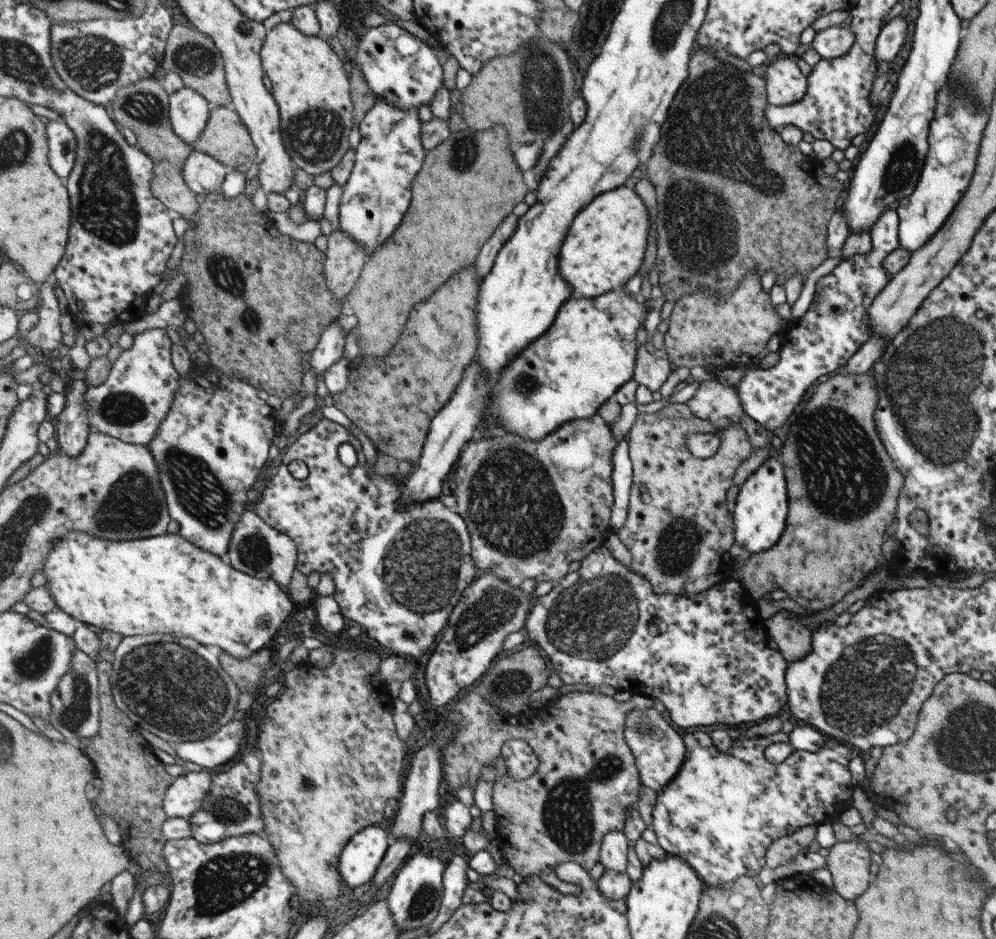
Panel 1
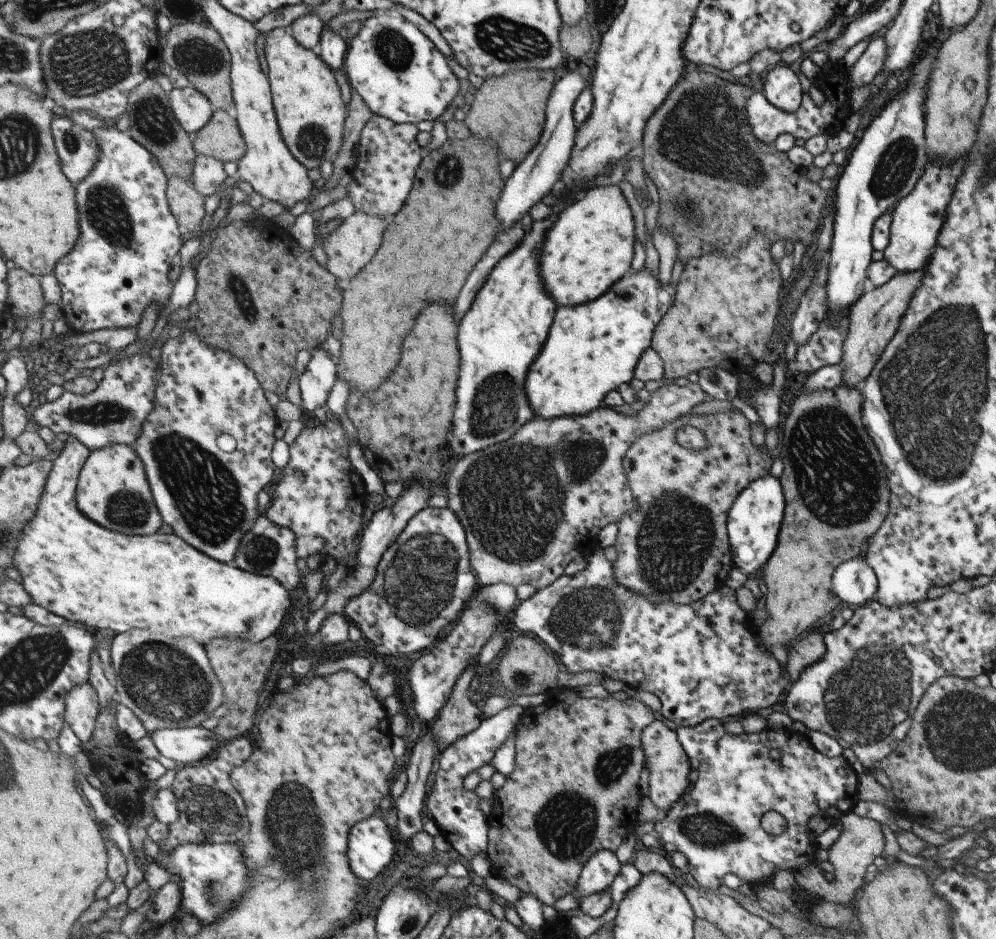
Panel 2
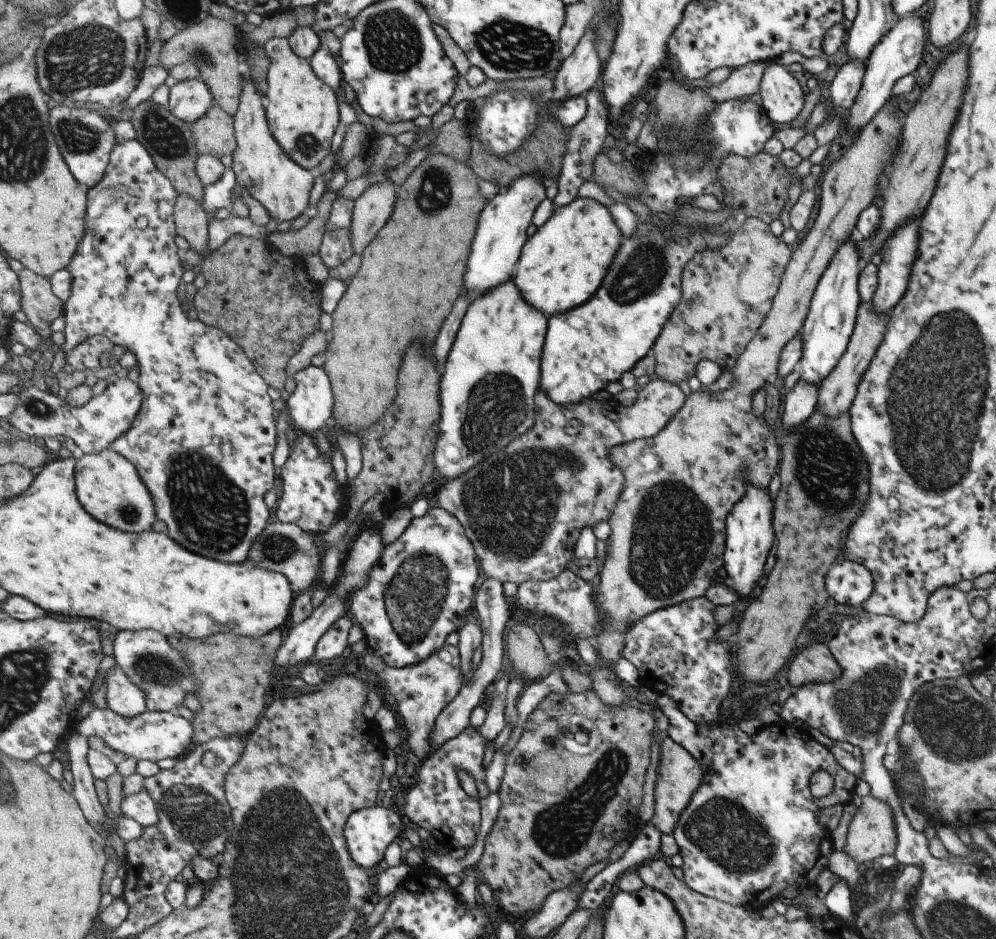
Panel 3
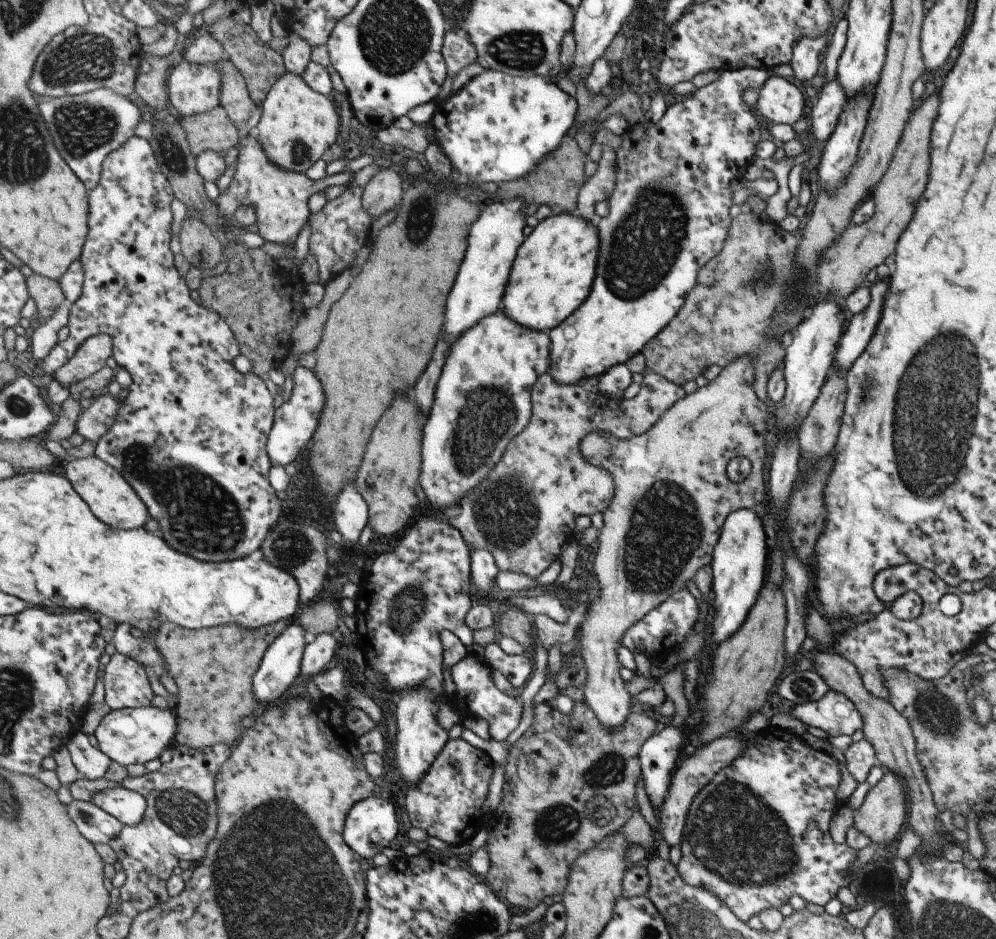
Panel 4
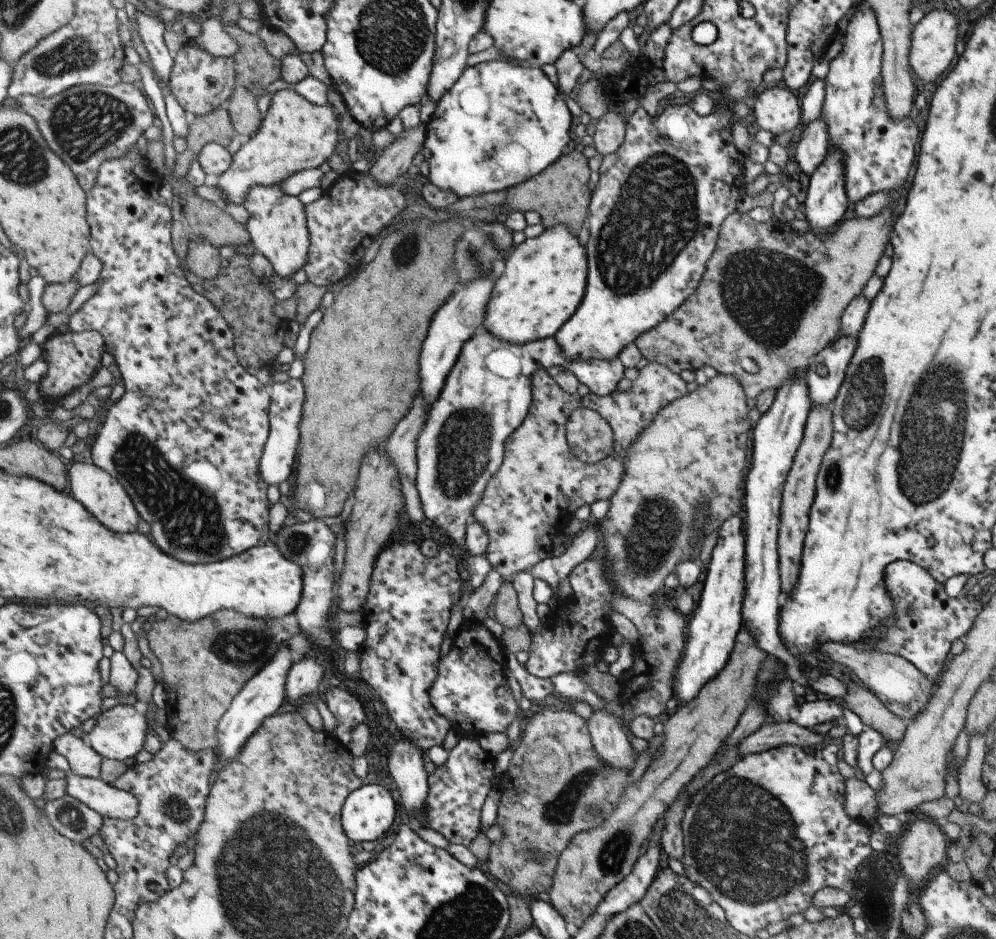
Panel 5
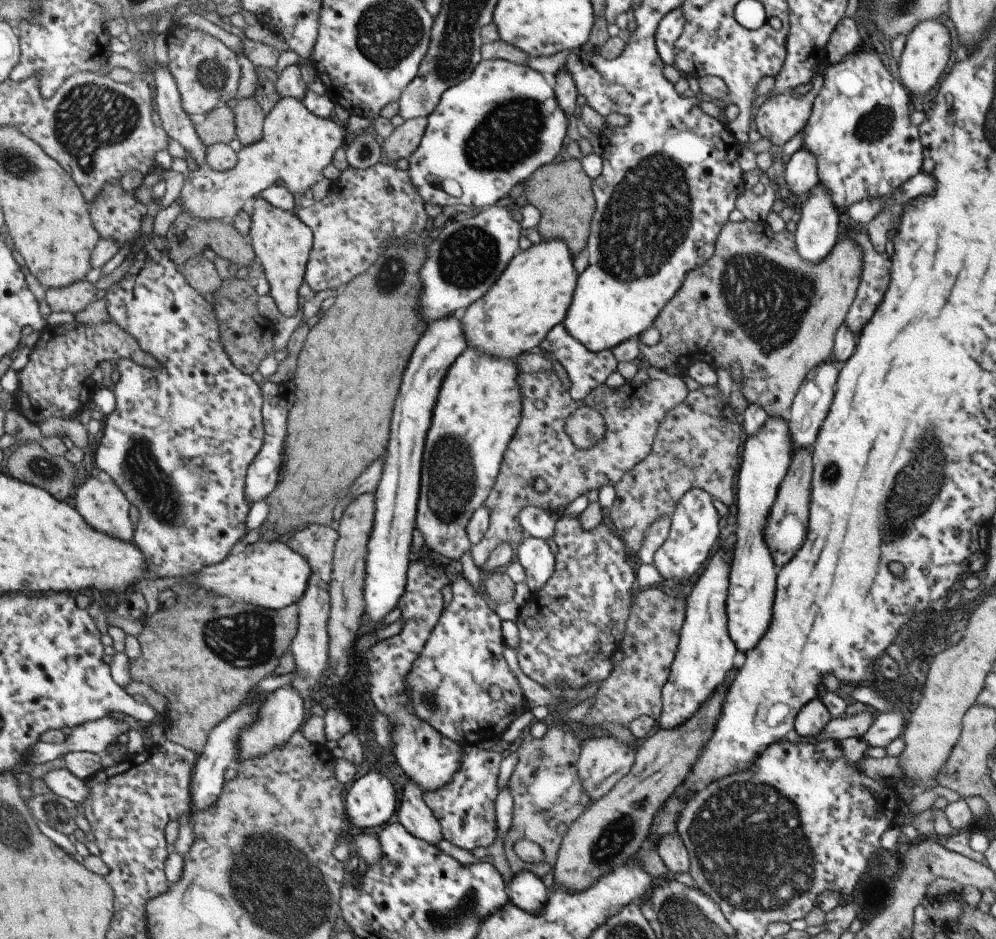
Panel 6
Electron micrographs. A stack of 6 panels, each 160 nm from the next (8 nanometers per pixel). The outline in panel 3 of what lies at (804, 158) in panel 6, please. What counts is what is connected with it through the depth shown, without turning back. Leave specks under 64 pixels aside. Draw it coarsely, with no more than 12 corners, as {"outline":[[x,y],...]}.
{"outline":[[840,64],[824,92],[847,112],[860,89],[866,64]]}

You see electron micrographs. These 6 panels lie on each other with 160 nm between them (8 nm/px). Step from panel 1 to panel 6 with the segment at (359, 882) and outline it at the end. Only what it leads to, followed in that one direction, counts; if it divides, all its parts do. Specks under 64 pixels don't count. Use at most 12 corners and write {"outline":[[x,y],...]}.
{"outline":[[379,772],[349,784],[354,831],[385,826],[397,790]]}

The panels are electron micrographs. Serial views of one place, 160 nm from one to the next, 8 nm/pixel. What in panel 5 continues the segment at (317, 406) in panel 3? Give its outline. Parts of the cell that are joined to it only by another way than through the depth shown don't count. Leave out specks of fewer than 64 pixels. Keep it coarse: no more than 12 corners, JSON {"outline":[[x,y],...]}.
{"outline":[[270,383],[270,438],[260,464],[269,484],[291,478],[305,386]]}

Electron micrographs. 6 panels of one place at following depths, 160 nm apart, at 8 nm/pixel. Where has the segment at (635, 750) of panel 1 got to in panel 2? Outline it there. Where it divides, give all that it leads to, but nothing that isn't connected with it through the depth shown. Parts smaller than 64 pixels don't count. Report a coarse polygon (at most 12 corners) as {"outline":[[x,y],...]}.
{"outline":[[643,728],[648,798],[660,817],[689,784],[676,732]]}

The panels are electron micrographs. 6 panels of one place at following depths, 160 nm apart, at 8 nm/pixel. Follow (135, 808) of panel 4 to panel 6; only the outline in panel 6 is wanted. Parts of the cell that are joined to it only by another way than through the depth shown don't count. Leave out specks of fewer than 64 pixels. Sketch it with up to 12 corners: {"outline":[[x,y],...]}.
{"outline":[[51,769],[41,778],[50,792],[76,803],[90,799],[87,779]]}

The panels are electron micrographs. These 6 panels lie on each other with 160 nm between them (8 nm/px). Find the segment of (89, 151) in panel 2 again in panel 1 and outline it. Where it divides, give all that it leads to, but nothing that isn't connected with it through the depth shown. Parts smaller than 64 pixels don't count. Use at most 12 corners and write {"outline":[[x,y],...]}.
{"outline":[[61,118],[47,121],[51,166],[69,180],[78,160],[74,130]]}

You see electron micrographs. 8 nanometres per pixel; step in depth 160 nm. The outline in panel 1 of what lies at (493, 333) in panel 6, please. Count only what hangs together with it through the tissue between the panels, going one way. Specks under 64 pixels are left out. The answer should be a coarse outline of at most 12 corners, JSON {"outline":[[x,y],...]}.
{"outline":[[623,186],[575,218],[563,278],[585,298],[637,272],[650,218]]}

